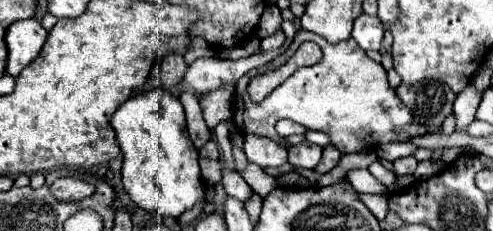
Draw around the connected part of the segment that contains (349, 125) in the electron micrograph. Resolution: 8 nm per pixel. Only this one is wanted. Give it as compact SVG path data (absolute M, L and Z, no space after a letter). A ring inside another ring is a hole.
M300 30L296 34L292 46L282 56L278 56L266 66L250 70L240 78L240 82L236 84L234 106L234 124L244 134L258 134L282 140L276 134L274 124L282 118L288 118L302 124L308 130L320 130L328 134L330 144L334 144L342 154L372 150L374 146L388 142L408 142L410 138L428 134L428 128L424 128L424 124L416 124L412 112L408 112L408 108L396 96L394 88L388 84L386 70L382 68L382 64L370 60L352 38L338 44L330 44L322 36L316 36L306 30ZM304 40L312 40L322 48L322 62L310 68L298 68L288 80L282 82L282 92L270 92L262 102L252 102L246 92L250 80L258 74L276 70L282 64L286 64L290 54Z

